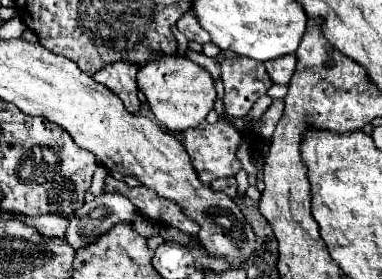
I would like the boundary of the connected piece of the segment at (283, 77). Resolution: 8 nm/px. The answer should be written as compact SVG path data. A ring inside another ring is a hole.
M296 55L278 57L276 61L266 61L266 71L274 83L288 83L296 71Z

